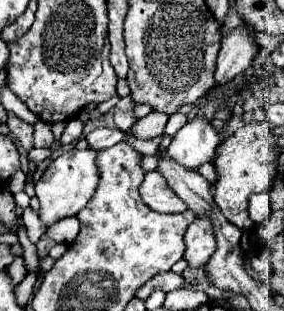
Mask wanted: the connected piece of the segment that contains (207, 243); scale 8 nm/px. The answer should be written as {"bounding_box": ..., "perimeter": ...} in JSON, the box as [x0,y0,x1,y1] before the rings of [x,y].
{"bounding_box":[184,219,214,267],"perimeter":[[[194,219],[194,223],[186,229],[186,253],[184,261],[188,267],[204,267],[214,251],[214,233],[210,229],[210,221]]]}

